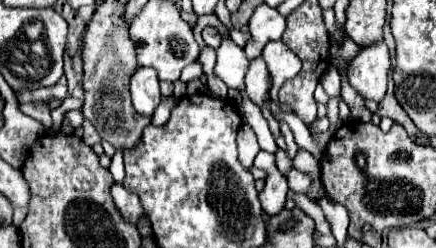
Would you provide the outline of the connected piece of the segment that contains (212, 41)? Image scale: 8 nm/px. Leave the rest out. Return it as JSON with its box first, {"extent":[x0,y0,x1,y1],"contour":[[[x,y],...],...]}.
{"extent":[203,26,221,48],"contour":[[[207,26],[207,28],[203,30],[203,40],[205,40],[205,44],[211,46],[211,48],[219,48],[219,44],[221,44],[221,36],[219,36],[217,28],[211,28],[211,26]]]}

